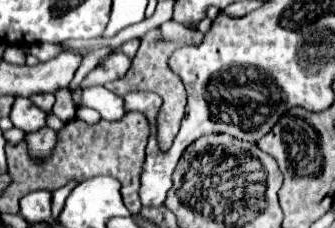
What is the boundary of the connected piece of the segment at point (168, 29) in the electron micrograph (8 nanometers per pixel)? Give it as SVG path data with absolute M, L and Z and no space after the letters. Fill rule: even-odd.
M165 22L165 24L161 24L161 28L147 32L143 36L143 40L141 40L141 46L137 50L137 56L133 58L133 64L131 64L127 76L123 76L121 80L105 84L105 88L109 88L111 92L115 92L119 96L127 96L129 92L135 92L135 90L149 90L149 92L155 92L155 94L159 94L163 98L163 108L161 108L159 118L157 118L157 132L159 132L157 140L159 140L161 150L167 150L167 148L171 147L179 131L179 125L185 116L185 107L187 105L185 86L181 84L181 78L171 72L171 68L169 68L169 56L177 48L181 48L185 44L197 44L205 36L199 30L189 30L189 28L181 26L181 24L179 24L179 32L181 34L175 34L173 22Z

